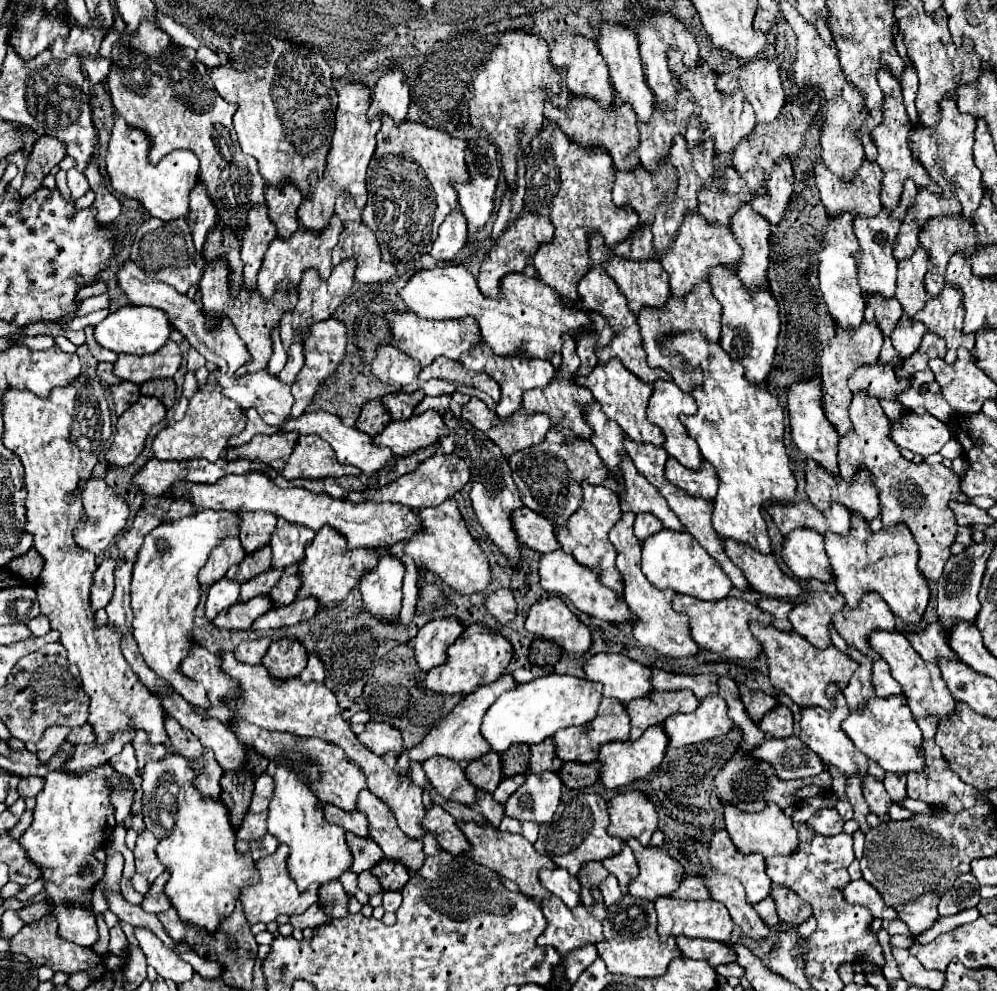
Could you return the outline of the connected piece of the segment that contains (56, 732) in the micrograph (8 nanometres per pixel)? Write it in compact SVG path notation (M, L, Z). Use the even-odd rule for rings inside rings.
M50 726L48 730L44 730L40 742L36 742L36 754L40 762L48 762L50 756L56 754L60 744L66 740L68 734L70 734L70 728L66 726Z

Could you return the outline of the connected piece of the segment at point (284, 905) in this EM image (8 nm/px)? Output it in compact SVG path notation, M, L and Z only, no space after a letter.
M280 844L278 850L272 854L272 856L266 856L262 860L256 862L256 868L260 872L260 880L258 884L254 886L248 886L242 890L242 906L244 906L244 914L248 918L250 924L256 924L256 922L272 922L276 920L280 914L300 914L304 912L306 908L310 908L312 904L316 904L319 898L319 884L313 883L308 890L304 892L298 892L296 888L296 882L290 878L288 874L288 868L286 868L286 860L288 860L288 846L286 844Z

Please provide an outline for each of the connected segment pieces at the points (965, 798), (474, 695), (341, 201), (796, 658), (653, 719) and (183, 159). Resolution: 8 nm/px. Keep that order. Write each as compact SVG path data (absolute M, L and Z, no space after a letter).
M924 740L922 750L926 768L908 776L908 798L946 806L948 810L972 808L978 800L976 788L964 784L954 772L946 768L942 752L934 740Z
M504 674L500 676L496 682L492 684L486 684L486 686L480 686L478 690L470 692L464 696L464 700L436 726L430 730L430 734L416 746L416 748L410 748L410 750L404 750L398 758L398 764L396 764L396 770L398 772L408 772L410 770L410 762L416 760L416 762L424 762L426 758L432 758L432 756L446 756L446 758L452 758L452 760L458 760L458 762L472 762L480 756L484 756L486 752L490 752L490 746L488 742L484 742L482 734L480 734L480 724L482 724L482 718L486 714L486 710L490 708L490 704L494 704L494 700L506 692L506 690L512 690L516 686L514 678L510 674Z
M340 196L336 198L336 216L344 222L344 230L340 232L338 244L334 248L334 266L340 264L346 258L354 258L356 260L356 280L364 282L364 284L372 284L372 282L382 282L388 280L392 276L396 276L396 268L390 262L384 262L380 258L380 248L376 242L376 236L372 234L372 230L368 230L368 226L364 226L362 222L362 210L358 206L354 206L352 198L348 196Z
M750 622L750 630L754 638L762 644L762 650L766 654L768 664L768 676L774 688L786 692L800 708L804 706L822 706L826 710L832 710L832 700L824 696L824 688L834 682L840 690L848 686L848 680L852 672L858 668L858 662L854 662L850 656L838 652L834 646L828 646L824 650L816 650L810 642L800 638L796 632L780 632L774 626L764 626L758 622Z
M652 690L652 694L626 704L626 710L632 720L630 740L638 740L646 728L662 724L670 714L694 712L696 708L698 698L690 690L672 690L672 692Z
M116 116L106 154L106 170L112 188L120 194L136 198L154 218L168 222L188 214L188 194L198 178L198 158L190 150L174 150L158 164L150 164L148 138L144 138L144 132L132 130L132 126L124 122L124 118Z

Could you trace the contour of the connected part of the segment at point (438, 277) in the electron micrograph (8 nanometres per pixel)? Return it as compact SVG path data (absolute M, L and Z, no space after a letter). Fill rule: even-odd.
M448 264L444 268L438 266L432 270L420 270L402 288L400 296L420 318L452 320L474 316L482 338L496 354L510 356L520 352L530 358L550 360L554 368L558 368L562 360L562 334L590 324L590 318L584 312L568 308L550 286L524 274L506 274L500 282L500 298L488 298L478 290L476 280L468 272L466 264Z

